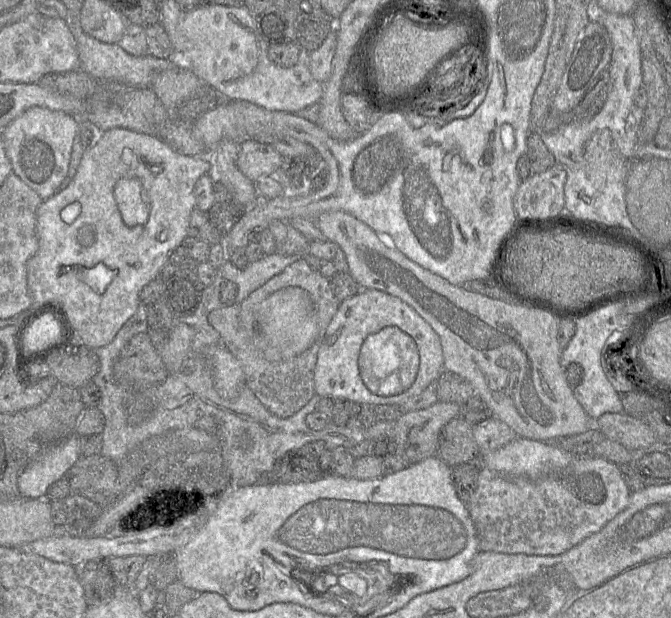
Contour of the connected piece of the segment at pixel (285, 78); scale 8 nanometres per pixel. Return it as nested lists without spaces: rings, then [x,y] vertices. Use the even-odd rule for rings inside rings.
[[[242,5],[199,6],[192,11],[181,13],[179,38],[175,45],[177,53],[172,56],[172,62],[188,66],[207,86],[229,100],[247,101],[267,110],[289,113],[296,113],[308,105],[318,103],[323,95],[323,84],[313,78],[305,55],[303,54],[303,59],[294,66],[281,67],[269,59],[268,46],[259,34],[252,14]]]

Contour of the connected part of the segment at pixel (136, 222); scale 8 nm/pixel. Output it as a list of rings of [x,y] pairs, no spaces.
[[[132,177],[119,179],[114,198],[123,222],[128,227],[144,226],[149,216],[149,204],[141,183]]]

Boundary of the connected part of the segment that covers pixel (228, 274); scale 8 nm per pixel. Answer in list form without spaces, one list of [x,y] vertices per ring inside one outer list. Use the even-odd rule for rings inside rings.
[[[275,252],[274,254],[265,255],[259,261],[249,262],[244,269],[238,269],[231,262],[225,261],[217,269],[217,272],[222,278],[236,284],[236,303],[240,303],[250,293],[264,285],[275,275],[281,273],[288,265],[300,257],[300,255],[284,256]]]

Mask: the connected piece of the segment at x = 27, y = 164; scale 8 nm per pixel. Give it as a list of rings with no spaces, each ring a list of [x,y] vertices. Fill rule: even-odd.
[[[33,106],[15,118],[1,133],[13,173],[43,200],[54,195],[68,172],[78,133],[78,118],[65,112]]]

